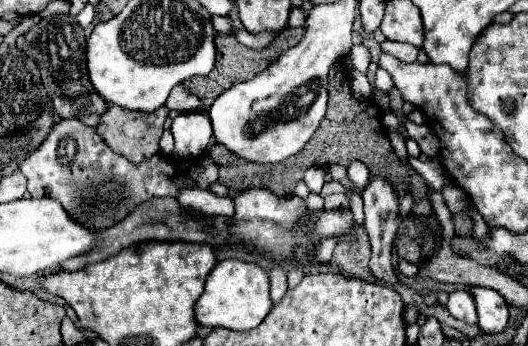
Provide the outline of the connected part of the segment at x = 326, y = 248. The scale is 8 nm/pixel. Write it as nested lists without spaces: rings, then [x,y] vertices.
[[[328,238],[328,240],[324,240],[324,242],[318,246],[318,250],[315,252],[315,262],[319,264],[326,264],[326,262],[332,258],[334,246],[336,246],[336,240],[334,240],[334,238]]]

